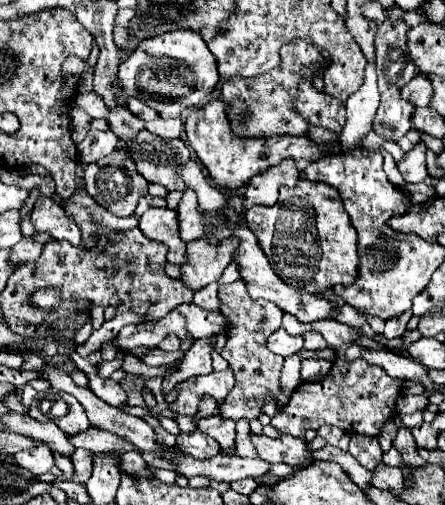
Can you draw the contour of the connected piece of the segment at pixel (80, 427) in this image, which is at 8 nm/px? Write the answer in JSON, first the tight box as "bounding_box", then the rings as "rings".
{"bounding_box":[52,396,90,436],"rings":[[[66,396],[66,402],[68,402],[68,414],[64,418],[52,418],[64,432],[70,432],[70,436],[78,434],[78,432],[84,432],[90,422],[86,418],[86,412],[82,408],[82,404],[74,398],[74,396]]]}

